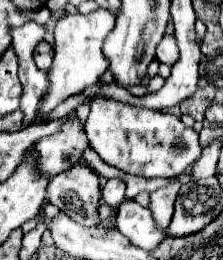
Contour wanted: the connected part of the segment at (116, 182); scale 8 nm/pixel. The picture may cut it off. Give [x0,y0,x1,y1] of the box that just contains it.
[103,178,125,206]

